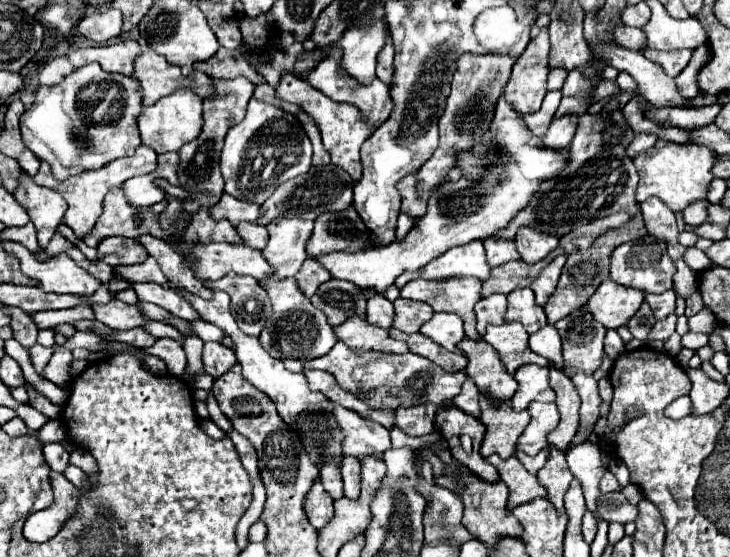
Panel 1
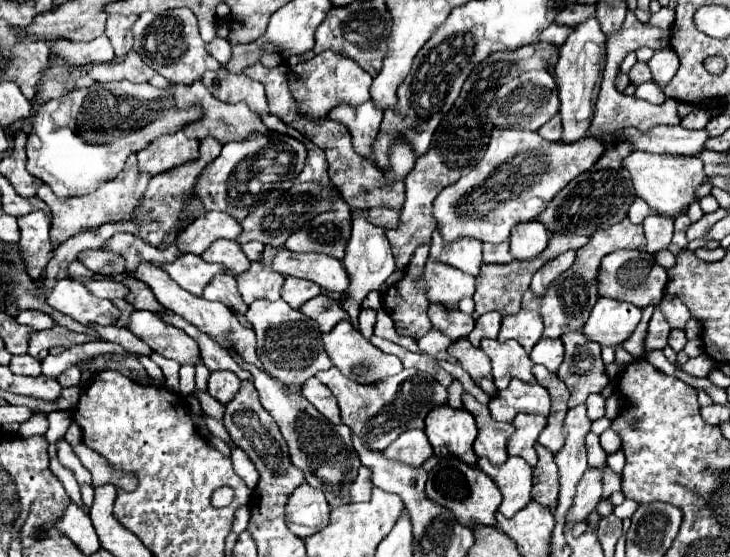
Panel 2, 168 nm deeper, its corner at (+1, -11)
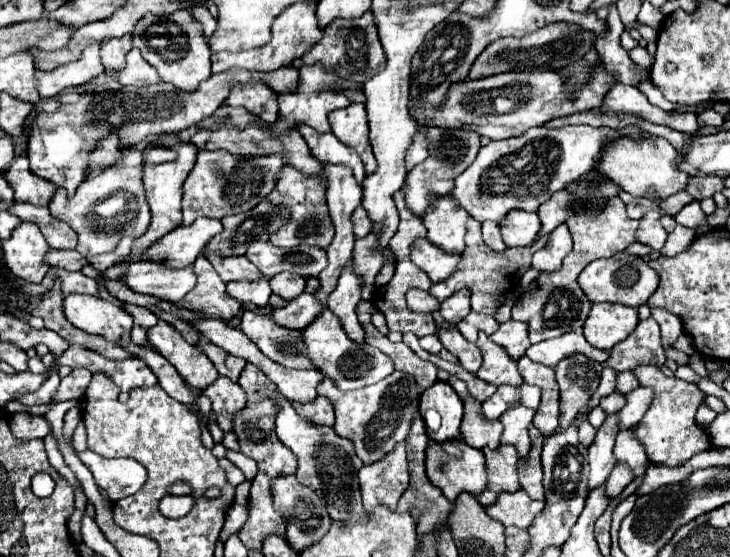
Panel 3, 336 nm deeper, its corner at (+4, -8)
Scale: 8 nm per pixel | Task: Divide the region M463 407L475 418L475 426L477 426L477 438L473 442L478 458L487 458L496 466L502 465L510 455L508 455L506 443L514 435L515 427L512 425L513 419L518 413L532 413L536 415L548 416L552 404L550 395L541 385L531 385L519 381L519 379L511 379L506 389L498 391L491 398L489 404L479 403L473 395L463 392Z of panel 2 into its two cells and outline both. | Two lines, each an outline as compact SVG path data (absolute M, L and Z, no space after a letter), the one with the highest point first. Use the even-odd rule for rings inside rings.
M511 379L506 389L498 391L489 401L489 412L495 421L512 423L518 413L548 416L550 395L541 385Z
M463 392L463 407L475 418L477 438L473 442L478 458L487 458L496 466L502 465L508 455L506 443L514 435L515 427L509 422L495 421L488 404L479 403L473 395Z

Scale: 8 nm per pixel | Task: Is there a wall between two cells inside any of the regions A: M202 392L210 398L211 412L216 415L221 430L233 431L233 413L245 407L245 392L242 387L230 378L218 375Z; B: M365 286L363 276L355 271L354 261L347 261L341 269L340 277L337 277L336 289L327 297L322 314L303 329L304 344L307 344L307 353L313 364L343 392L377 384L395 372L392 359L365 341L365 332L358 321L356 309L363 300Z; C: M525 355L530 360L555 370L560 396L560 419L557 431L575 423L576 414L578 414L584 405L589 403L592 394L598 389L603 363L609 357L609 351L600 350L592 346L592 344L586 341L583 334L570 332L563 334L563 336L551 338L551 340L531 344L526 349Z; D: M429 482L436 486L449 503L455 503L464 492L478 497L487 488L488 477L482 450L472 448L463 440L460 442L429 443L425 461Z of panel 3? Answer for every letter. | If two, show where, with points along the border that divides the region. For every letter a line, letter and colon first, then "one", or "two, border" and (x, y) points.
A: one
B: two, border (326, 307), (339, 319), (343, 329), (352, 339), (359, 342), (365, 341)
C: two, border (602, 363), (580, 352), (576, 352), (564, 357), (553, 369)
D: one

